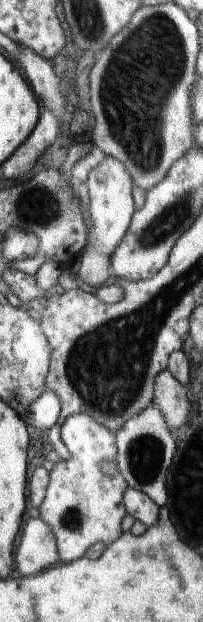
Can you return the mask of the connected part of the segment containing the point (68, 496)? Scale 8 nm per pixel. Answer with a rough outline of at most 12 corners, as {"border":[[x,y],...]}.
{"border":[[88,414],[61,427],[39,517],[61,563],[122,533],[128,484],[115,435]]}

